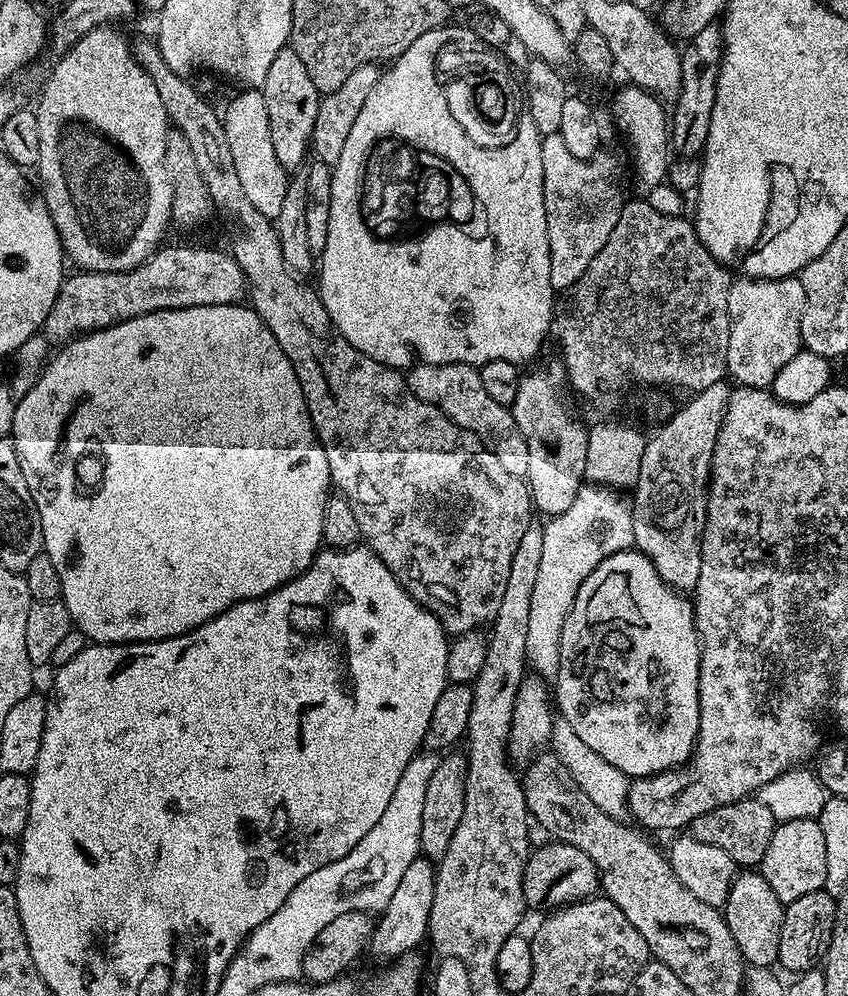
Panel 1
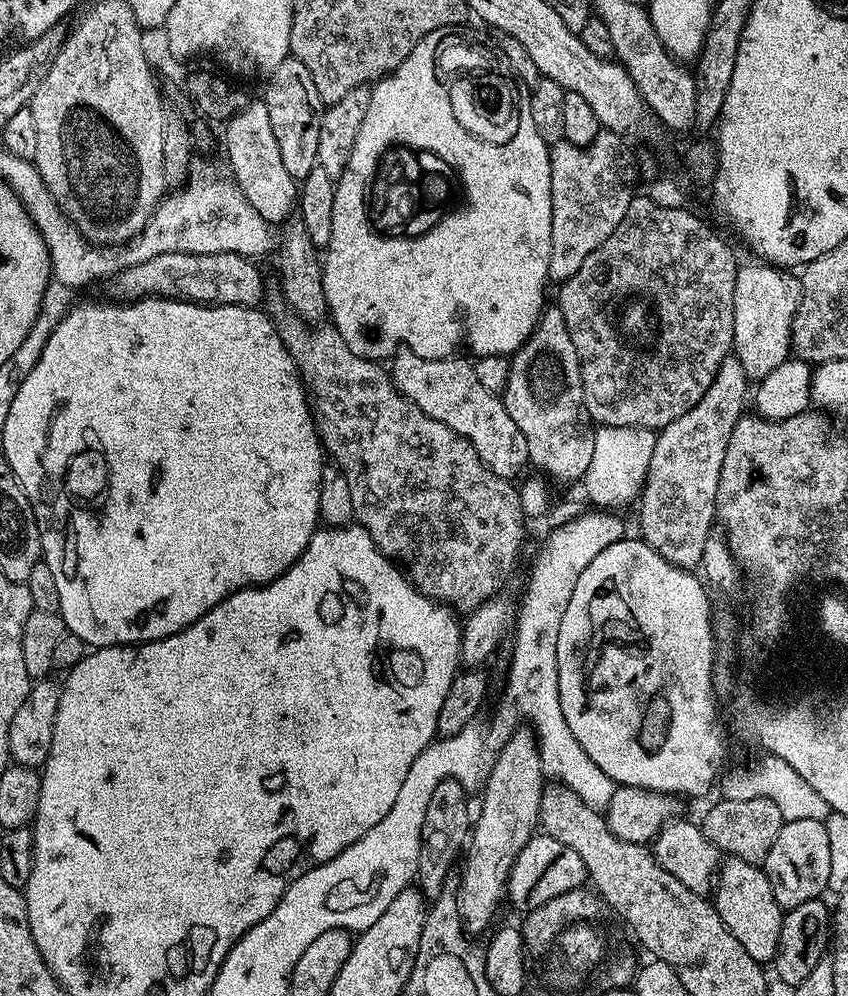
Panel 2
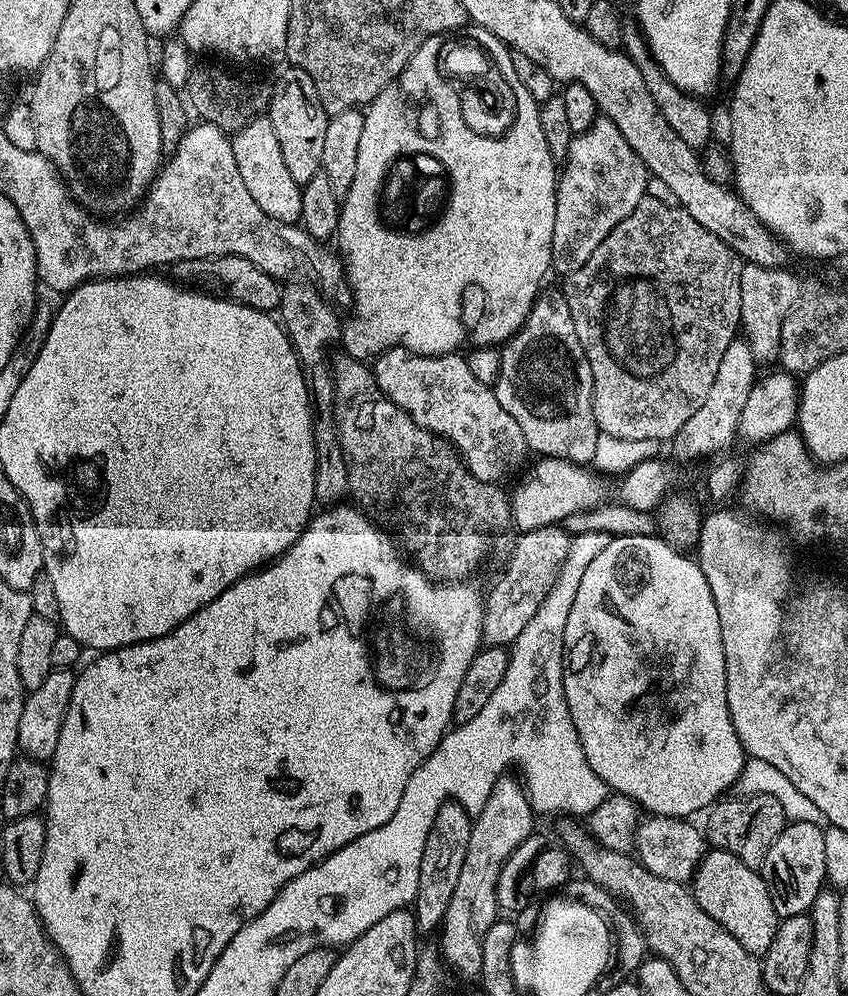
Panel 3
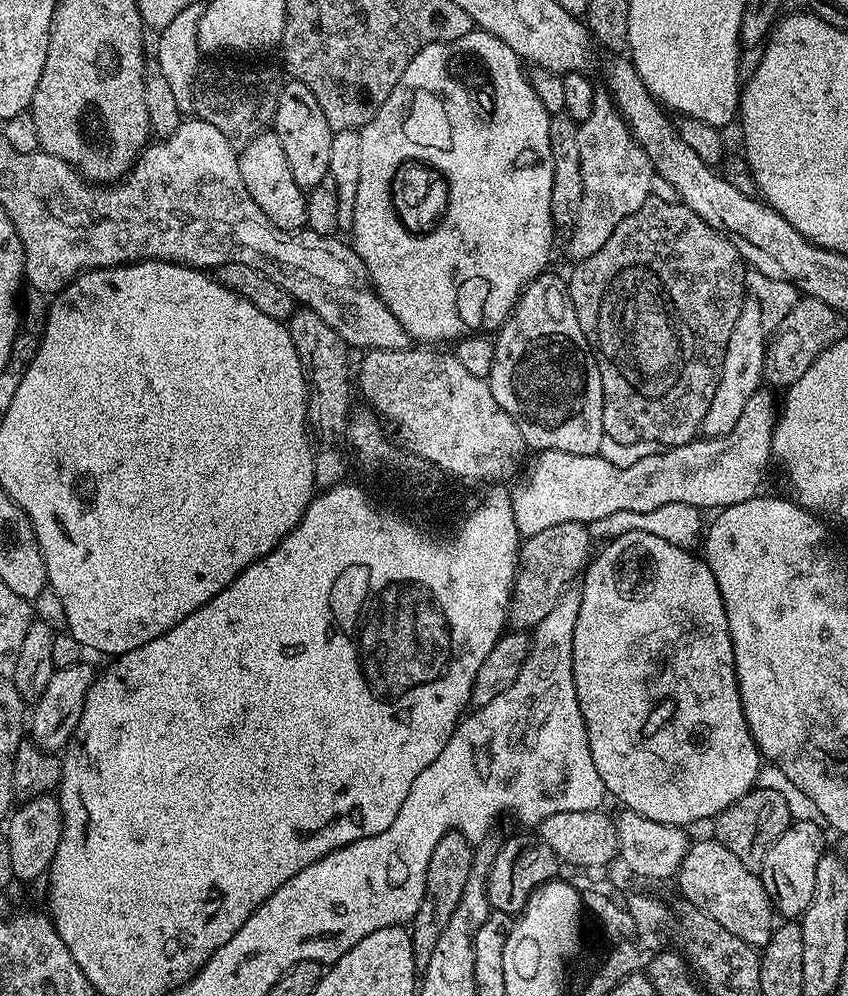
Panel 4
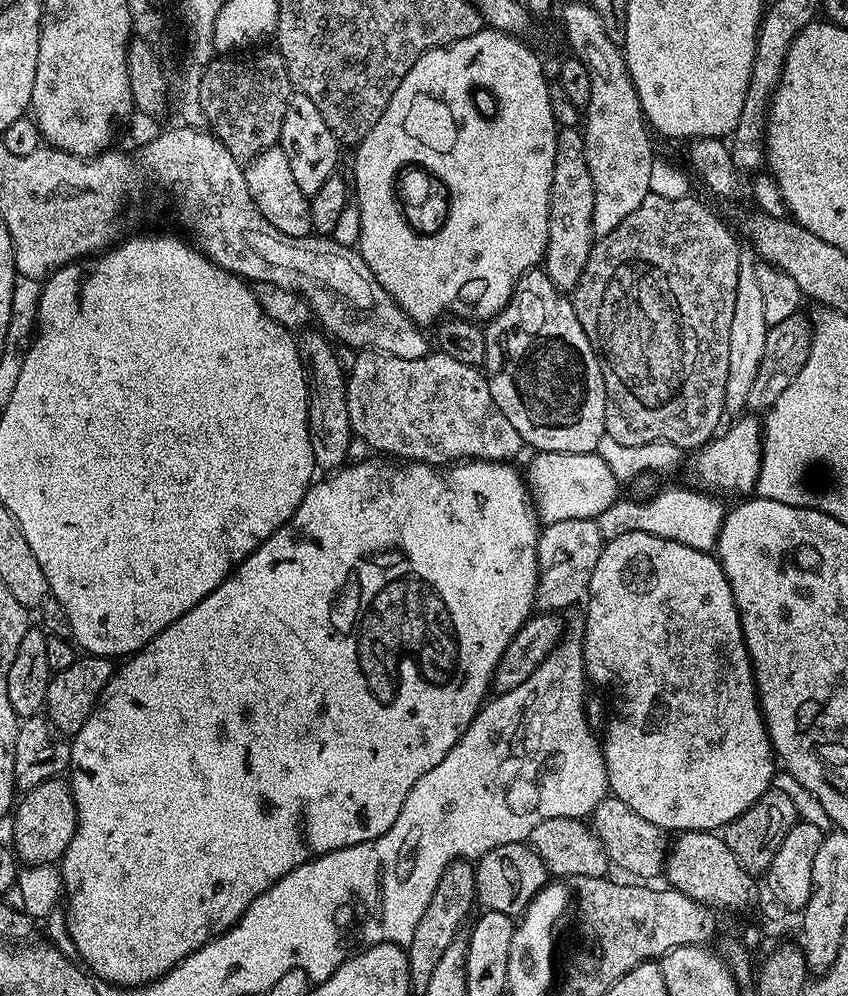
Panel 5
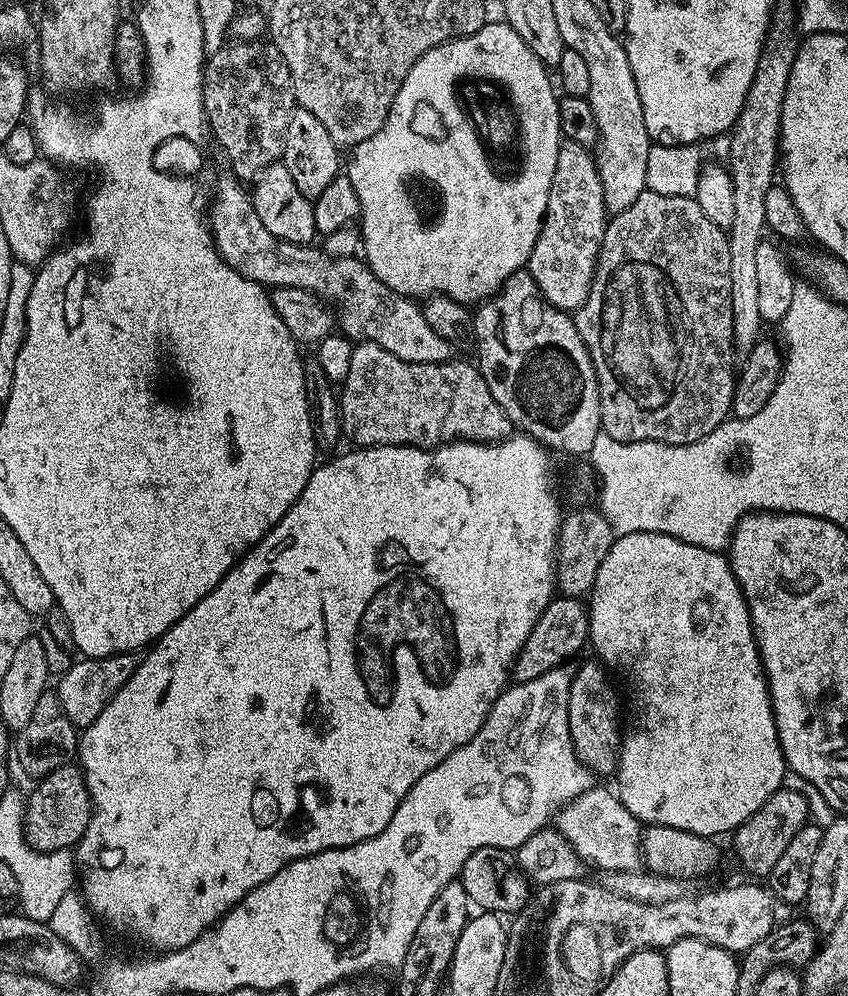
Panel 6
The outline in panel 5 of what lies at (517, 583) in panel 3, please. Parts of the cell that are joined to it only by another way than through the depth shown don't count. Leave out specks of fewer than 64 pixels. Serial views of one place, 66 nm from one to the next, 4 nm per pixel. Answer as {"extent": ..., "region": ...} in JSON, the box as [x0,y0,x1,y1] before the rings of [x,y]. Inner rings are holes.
{"extent":[535,518,605,614],"region":[[[566,518],[562,522],[544,524],[536,547],[540,578],[536,582],[535,607],[541,613],[556,614],[561,611],[559,608],[568,610],[579,600],[581,603],[587,597],[590,578],[594,574],[594,566],[598,566],[605,543],[596,520]]]}

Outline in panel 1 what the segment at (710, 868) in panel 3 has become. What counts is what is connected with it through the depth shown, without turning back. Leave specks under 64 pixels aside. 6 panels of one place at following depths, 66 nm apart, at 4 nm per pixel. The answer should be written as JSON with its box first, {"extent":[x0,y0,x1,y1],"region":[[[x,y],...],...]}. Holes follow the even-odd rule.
{"extent":[722,871,785,969],"region":[[[741,871],[733,880],[722,915],[726,926],[730,926],[730,934],[734,934],[734,942],[738,942],[738,950],[744,955],[745,965],[771,969],[777,963],[785,907],[759,871]]]}

